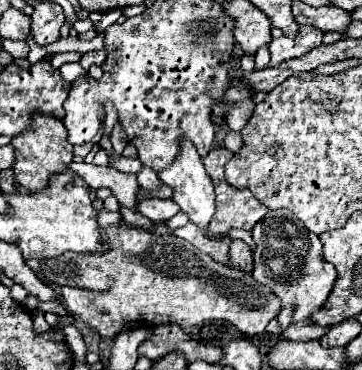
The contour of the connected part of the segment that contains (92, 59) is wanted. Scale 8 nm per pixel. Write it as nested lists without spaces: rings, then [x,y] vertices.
[[[104,50],[90,51],[82,55],[79,63],[84,69],[89,70],[92,65],[101,66],[104,62],[104,55],[106,55]]]

